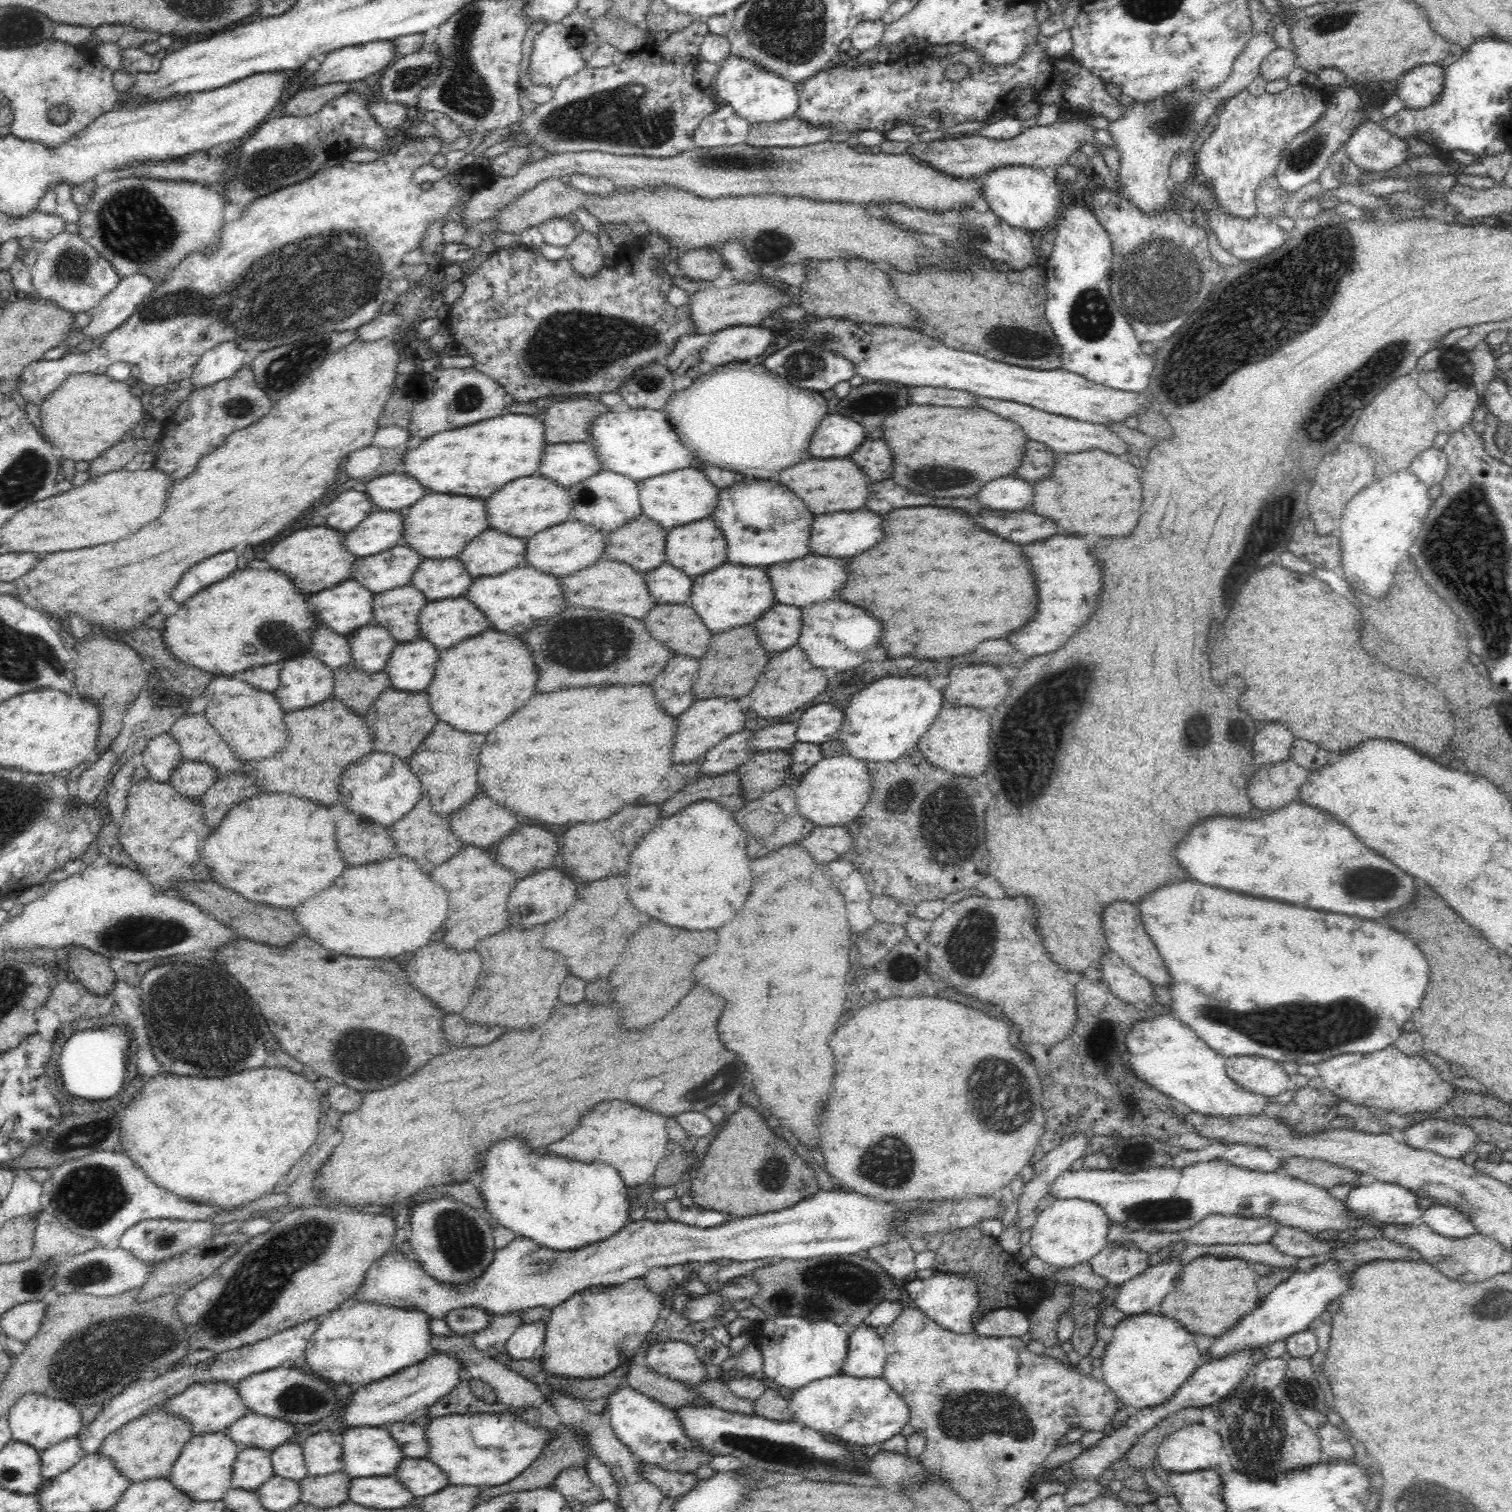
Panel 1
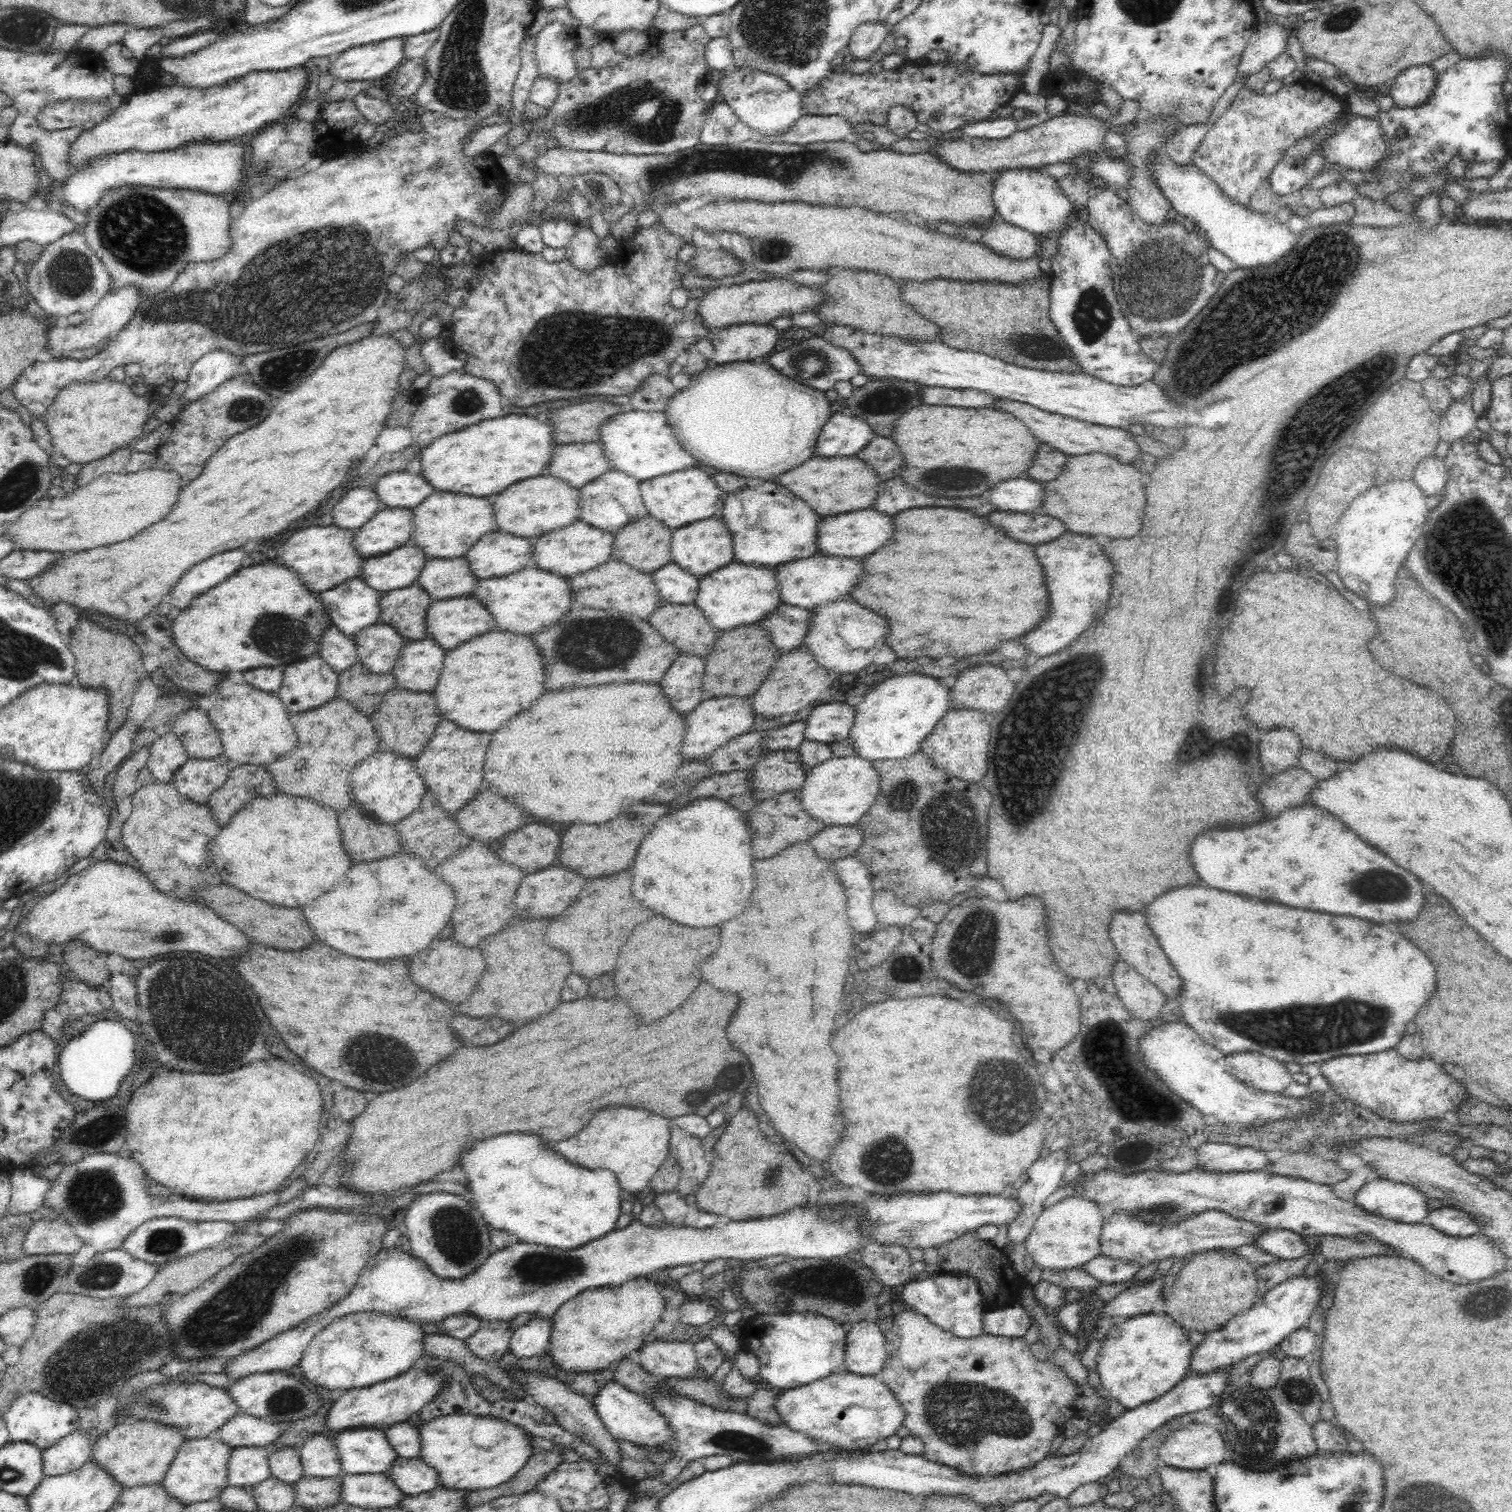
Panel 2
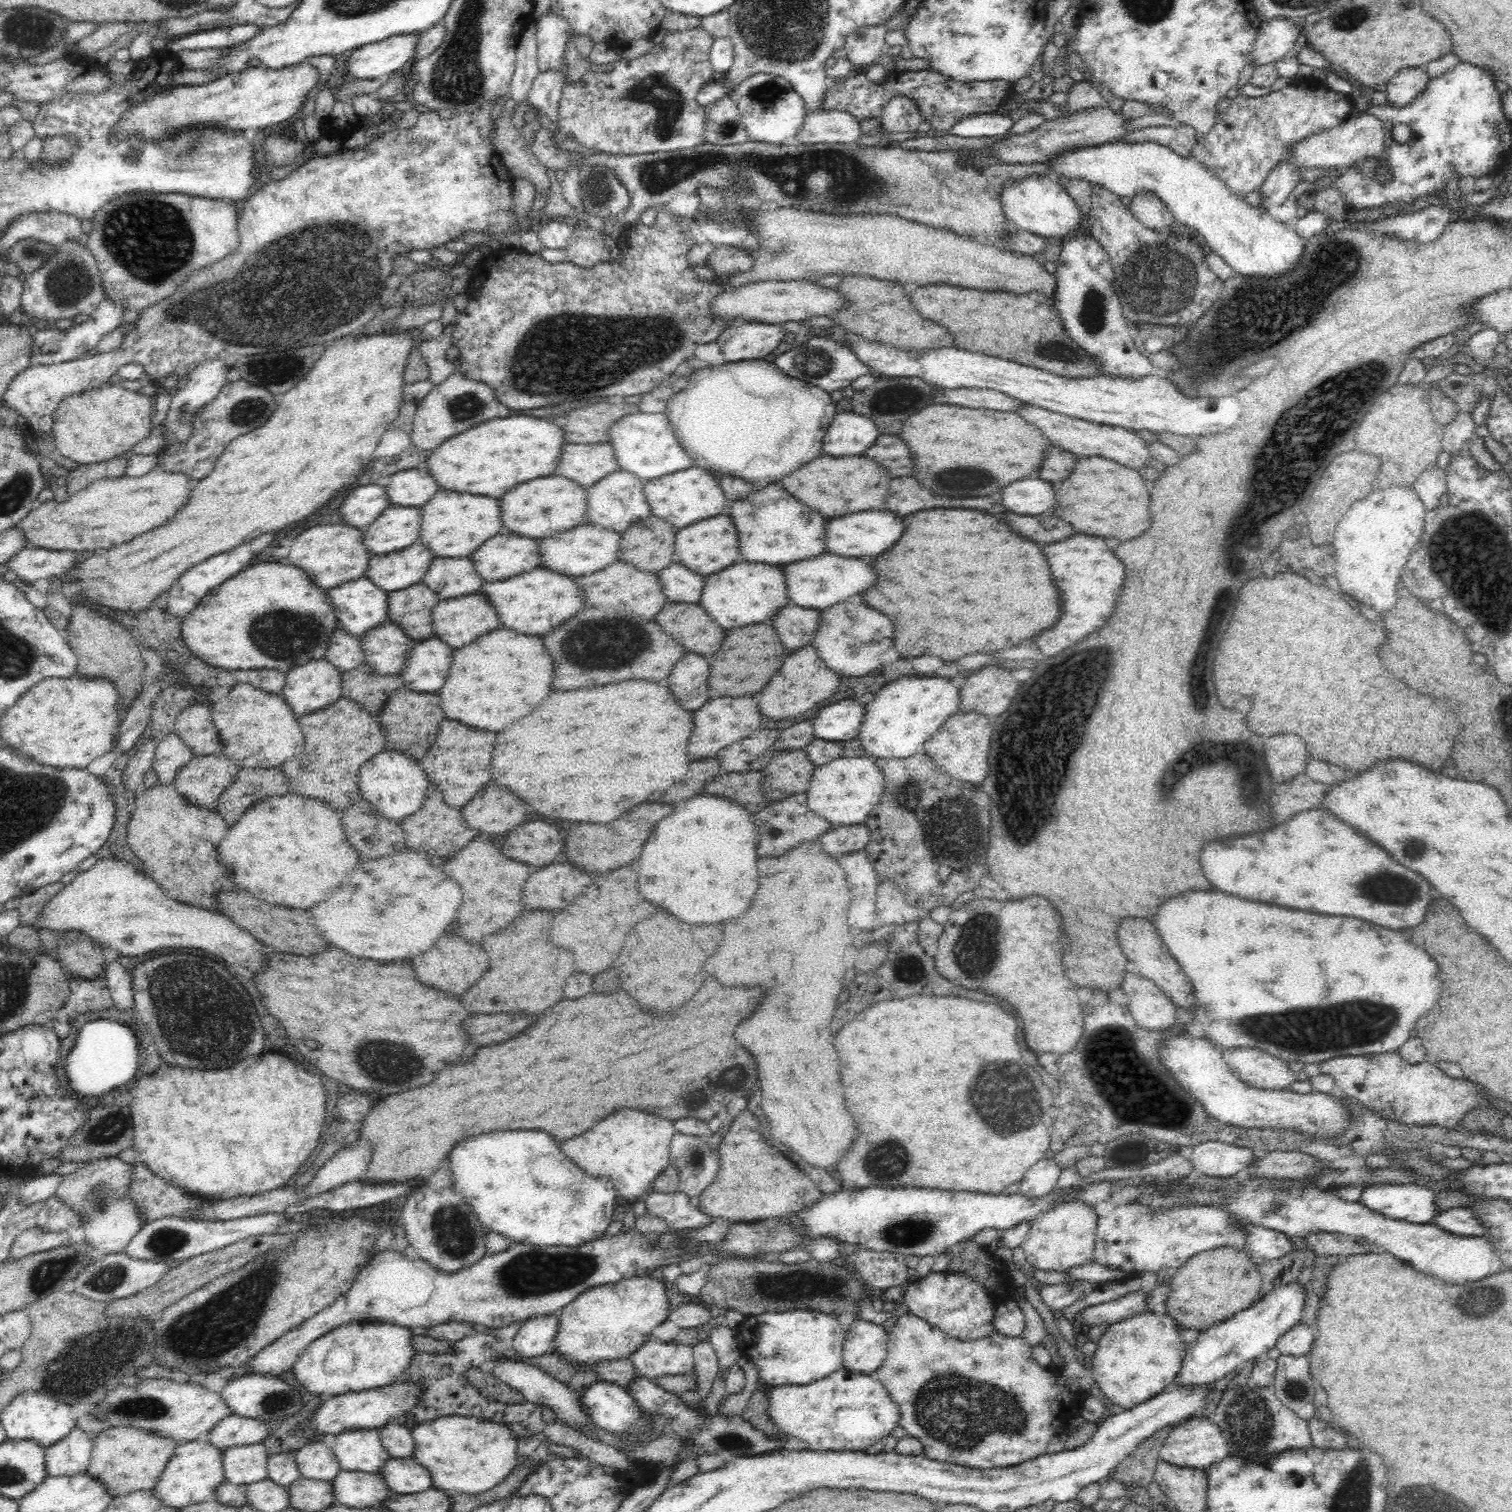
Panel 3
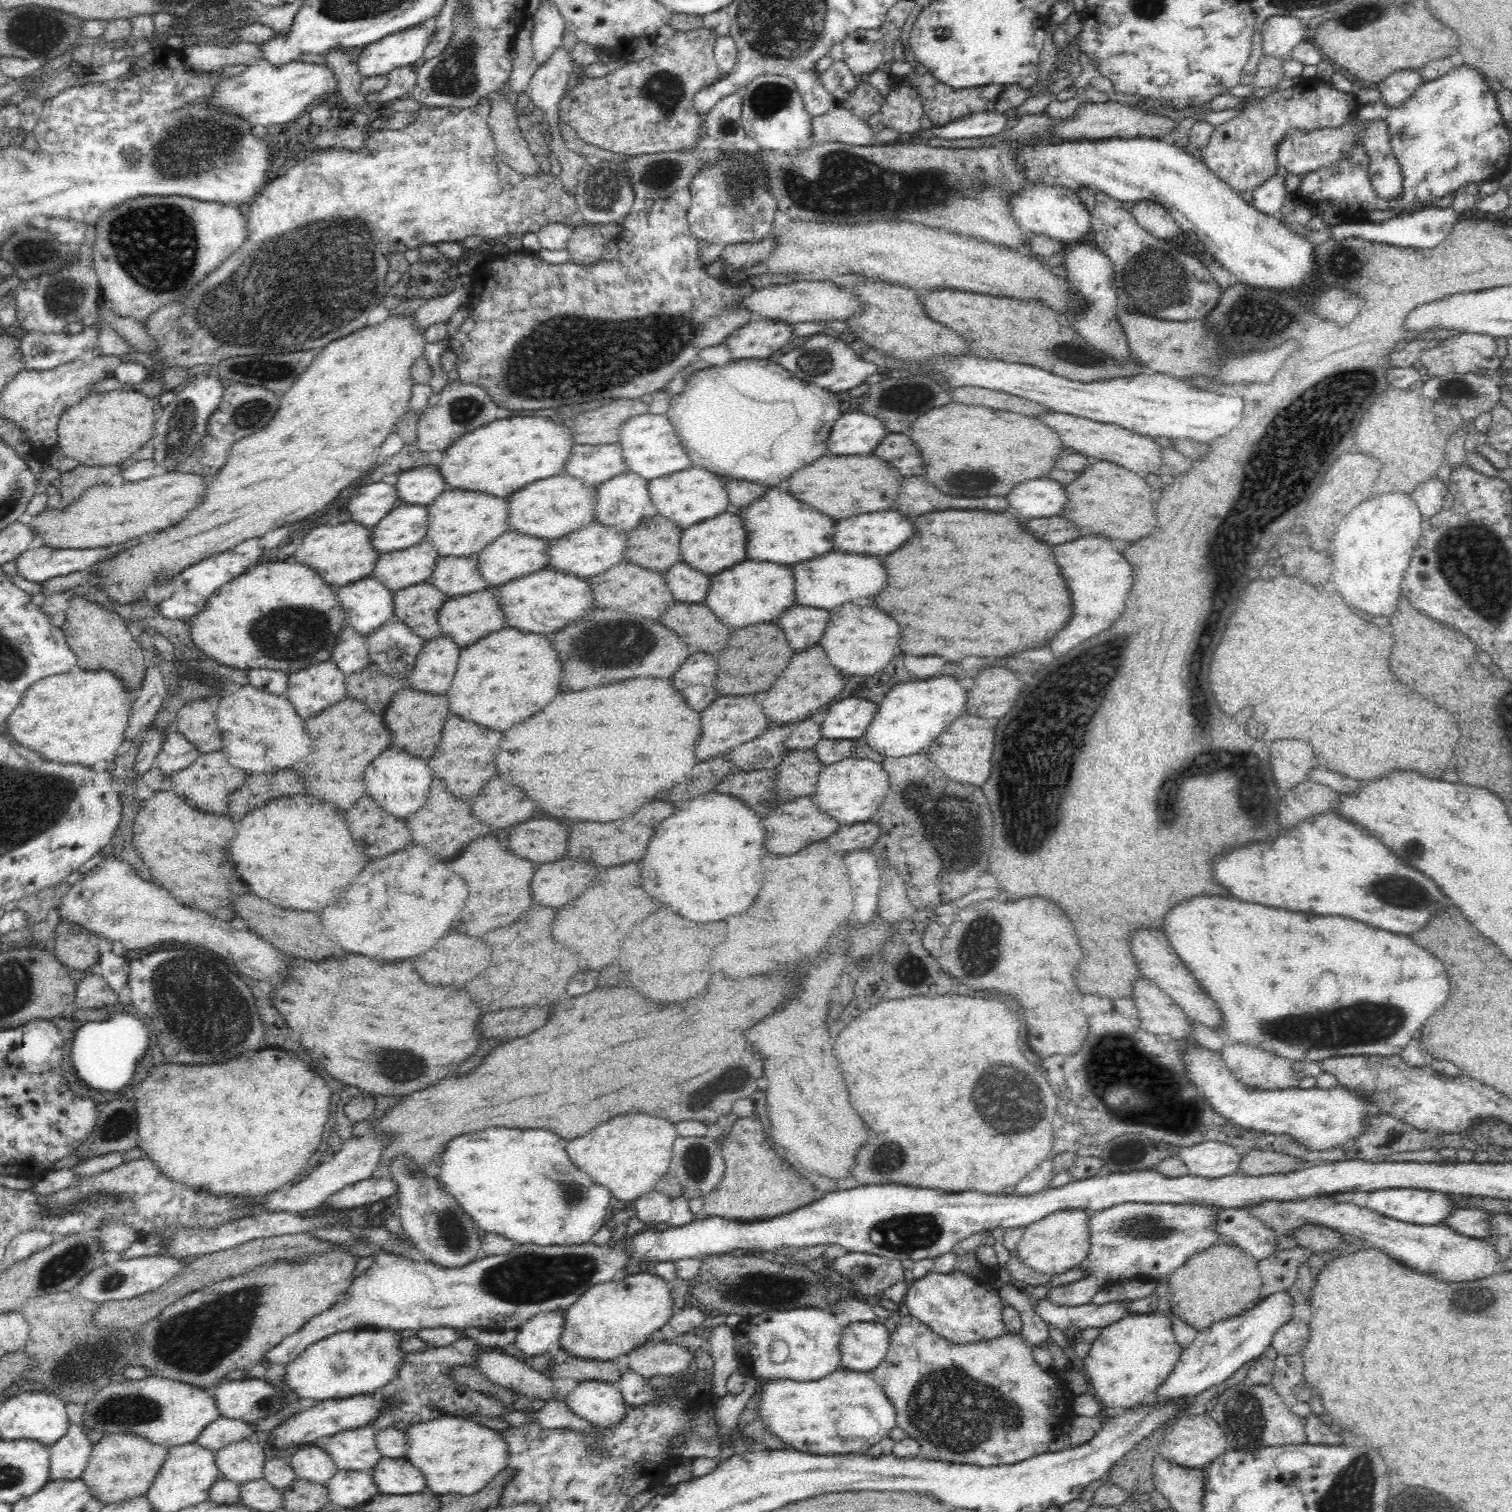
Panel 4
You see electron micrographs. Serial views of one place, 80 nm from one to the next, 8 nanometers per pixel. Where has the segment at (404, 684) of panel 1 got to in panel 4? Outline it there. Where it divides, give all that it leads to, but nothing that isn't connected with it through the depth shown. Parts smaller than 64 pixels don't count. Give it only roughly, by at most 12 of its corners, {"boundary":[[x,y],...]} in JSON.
{"boundary":[[429,640],[408,681],[414,690],[444,694],[456,674],[458,646]]}

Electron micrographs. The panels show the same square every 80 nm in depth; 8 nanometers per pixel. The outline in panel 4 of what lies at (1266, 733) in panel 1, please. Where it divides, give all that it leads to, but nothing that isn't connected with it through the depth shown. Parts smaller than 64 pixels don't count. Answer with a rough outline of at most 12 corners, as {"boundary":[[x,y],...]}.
{"boundary":[[1303,740],[1269,743],[1271,769],[1280,790],[1308,781],[1318,769]]}

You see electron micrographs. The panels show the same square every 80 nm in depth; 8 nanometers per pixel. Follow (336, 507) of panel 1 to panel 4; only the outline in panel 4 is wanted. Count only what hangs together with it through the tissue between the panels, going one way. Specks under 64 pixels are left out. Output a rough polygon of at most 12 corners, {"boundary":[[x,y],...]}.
{"boundary":[[368,482],[351,498],[351,520],[372,529],[401,507],[395,484]]}

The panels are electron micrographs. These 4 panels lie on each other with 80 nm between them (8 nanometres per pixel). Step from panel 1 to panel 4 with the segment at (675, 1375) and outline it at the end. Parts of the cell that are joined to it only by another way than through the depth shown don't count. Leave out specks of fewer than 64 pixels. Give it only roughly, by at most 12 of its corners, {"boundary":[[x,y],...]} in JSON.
{"boundary":[[649,1338],[628,1353],[628,1369],[647,1380],[693,1367],[685,1347]]}

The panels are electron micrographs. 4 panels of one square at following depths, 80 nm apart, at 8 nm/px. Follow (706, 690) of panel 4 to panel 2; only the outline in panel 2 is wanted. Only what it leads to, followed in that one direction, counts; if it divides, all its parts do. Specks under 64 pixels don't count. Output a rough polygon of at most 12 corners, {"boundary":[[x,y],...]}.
{"boundary":[[678,656],[660,686],[672,708],[702,702],[704,660]]}

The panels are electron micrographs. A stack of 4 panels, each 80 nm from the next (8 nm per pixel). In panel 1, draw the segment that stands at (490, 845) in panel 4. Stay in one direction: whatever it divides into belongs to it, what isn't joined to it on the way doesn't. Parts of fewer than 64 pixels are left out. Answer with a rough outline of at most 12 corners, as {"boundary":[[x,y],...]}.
{"boundary":[[480,846],[432,872],[450,896],[444,942],[472,950],[508,926],[518,878]]}

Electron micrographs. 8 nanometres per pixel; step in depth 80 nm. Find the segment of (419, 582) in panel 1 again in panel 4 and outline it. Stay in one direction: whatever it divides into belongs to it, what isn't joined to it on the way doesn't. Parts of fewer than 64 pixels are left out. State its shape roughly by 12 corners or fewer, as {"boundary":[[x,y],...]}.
{"boundary":[[440,557],[427,582],[450,599],[489,585],[475,557]]}

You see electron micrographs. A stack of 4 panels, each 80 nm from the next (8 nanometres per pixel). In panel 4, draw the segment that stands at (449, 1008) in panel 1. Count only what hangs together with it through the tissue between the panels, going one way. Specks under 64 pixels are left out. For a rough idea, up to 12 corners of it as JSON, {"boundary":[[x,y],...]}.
{"boundary":[[448,932],[414,966],[430,984],[458,986],[490,966],[482,940]]}

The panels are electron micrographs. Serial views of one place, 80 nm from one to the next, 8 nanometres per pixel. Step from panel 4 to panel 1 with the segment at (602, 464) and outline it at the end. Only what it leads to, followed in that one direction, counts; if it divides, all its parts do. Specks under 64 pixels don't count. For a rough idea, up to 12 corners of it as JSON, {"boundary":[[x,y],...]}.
{"boundary":[[588,440],[546,445],[538,474],[571,489],[602,470]]}

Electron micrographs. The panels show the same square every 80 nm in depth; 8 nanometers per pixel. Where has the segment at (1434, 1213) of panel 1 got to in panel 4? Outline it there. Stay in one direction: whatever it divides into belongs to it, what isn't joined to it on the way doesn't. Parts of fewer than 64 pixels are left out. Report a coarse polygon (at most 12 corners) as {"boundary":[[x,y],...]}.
{"boundary":[[1458,1209],[1445,1220],[1456,1232],[1488,1239],[1492,1213]]}

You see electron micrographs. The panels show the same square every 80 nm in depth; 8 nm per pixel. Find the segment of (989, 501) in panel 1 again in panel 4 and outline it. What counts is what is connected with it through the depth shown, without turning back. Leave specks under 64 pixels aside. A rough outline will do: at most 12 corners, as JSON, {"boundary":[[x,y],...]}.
{"boundary":[[1050,478],[1020,484],[1008,494],[1022,520],[1058,516],[1068,502]]}

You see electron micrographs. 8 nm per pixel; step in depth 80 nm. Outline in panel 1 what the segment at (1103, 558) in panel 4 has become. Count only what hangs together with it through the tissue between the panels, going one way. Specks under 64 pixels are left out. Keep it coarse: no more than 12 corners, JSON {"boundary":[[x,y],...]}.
{"boundary":[[1058,534],[1024,546],[1040,604],[1008,640],[1026,656],[1062,648],[1096,610],[1102,566]]}

